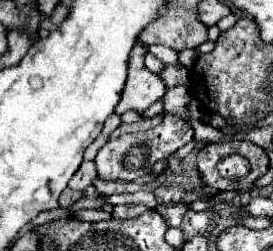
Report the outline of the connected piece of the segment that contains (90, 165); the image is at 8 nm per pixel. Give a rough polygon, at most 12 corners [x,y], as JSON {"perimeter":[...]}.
{"perimeter":[[84,161],[68,183],[84,191],[96,179],[94,161]]}

